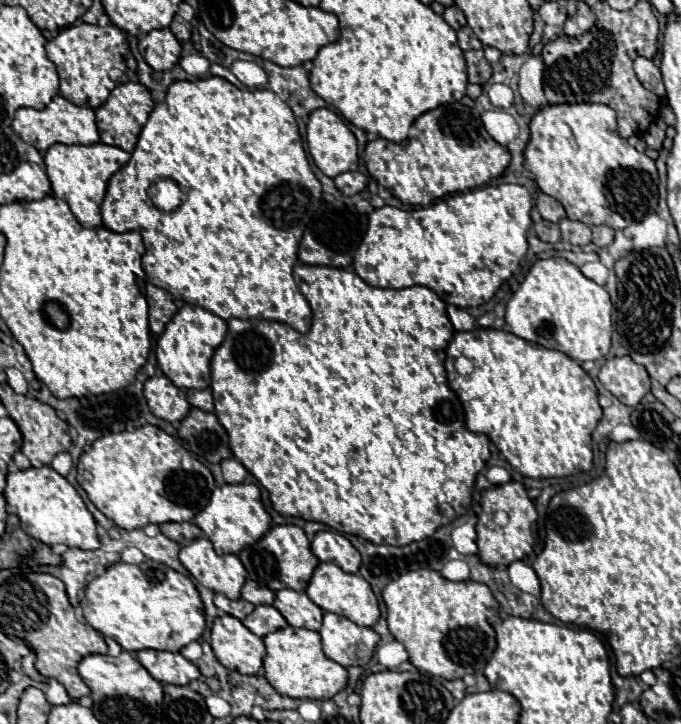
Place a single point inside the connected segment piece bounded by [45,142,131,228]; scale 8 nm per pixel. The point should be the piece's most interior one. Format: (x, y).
(79, 174)

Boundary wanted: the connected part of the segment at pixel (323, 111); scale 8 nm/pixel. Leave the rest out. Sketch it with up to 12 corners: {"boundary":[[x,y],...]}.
{"boundary":[[317,108],[307,144],[317,168],[335,178],[357,170],[357,138],[339,114]]}

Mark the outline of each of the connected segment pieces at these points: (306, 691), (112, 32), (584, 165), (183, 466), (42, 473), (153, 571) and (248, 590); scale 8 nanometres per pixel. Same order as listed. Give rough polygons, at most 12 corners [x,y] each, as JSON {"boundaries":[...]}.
{"boundaries":[[[285,626],[263,638],[265,678],[283,696],[331,700],[347,670],[321,636]],[[115,24],[49,40],[61,94],[99,108],[137,62]],[[605,104],[531,120],[525,168],[567,218],[623,230],[657,166]],[[151,424],[111,432],[77,482],[123,530],[189,522],[209,468]],[[51,466],[9,472],[29,536],[97,550],[97,522]],[[161,562],[113,564],[81,600],[127,652],[205,632],[195,584]],[[253,580],[243,584],[241,598],[259,606],[273,604],[275,592]]]}

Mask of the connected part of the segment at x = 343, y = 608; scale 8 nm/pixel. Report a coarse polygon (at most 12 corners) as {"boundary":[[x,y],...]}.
{"boundary":[[319,564],[307,596],[321,610],[373,628],[379,602],[359,574]]}

